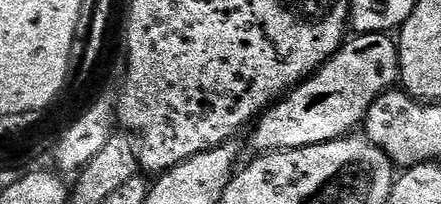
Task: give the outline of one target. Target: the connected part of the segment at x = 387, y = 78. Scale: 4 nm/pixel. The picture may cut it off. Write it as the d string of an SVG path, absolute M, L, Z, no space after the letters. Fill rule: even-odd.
M360 33L350 37L323 67L258 117L257 130L249 140L252 153L301 149L350 135L364 121L374 101L398 81L400 51L398 43L391 39L388 33Z

